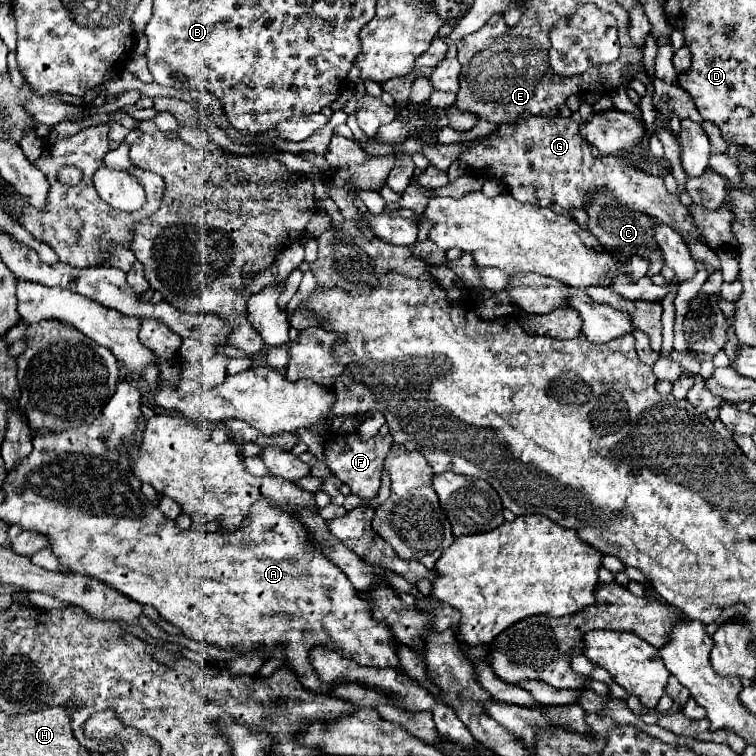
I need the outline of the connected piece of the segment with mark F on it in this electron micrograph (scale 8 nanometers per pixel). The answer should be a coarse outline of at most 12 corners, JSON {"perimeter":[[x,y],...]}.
{"perimeter":[[344,433],[326,465],[358,497],[380,489],[392,435]]}

